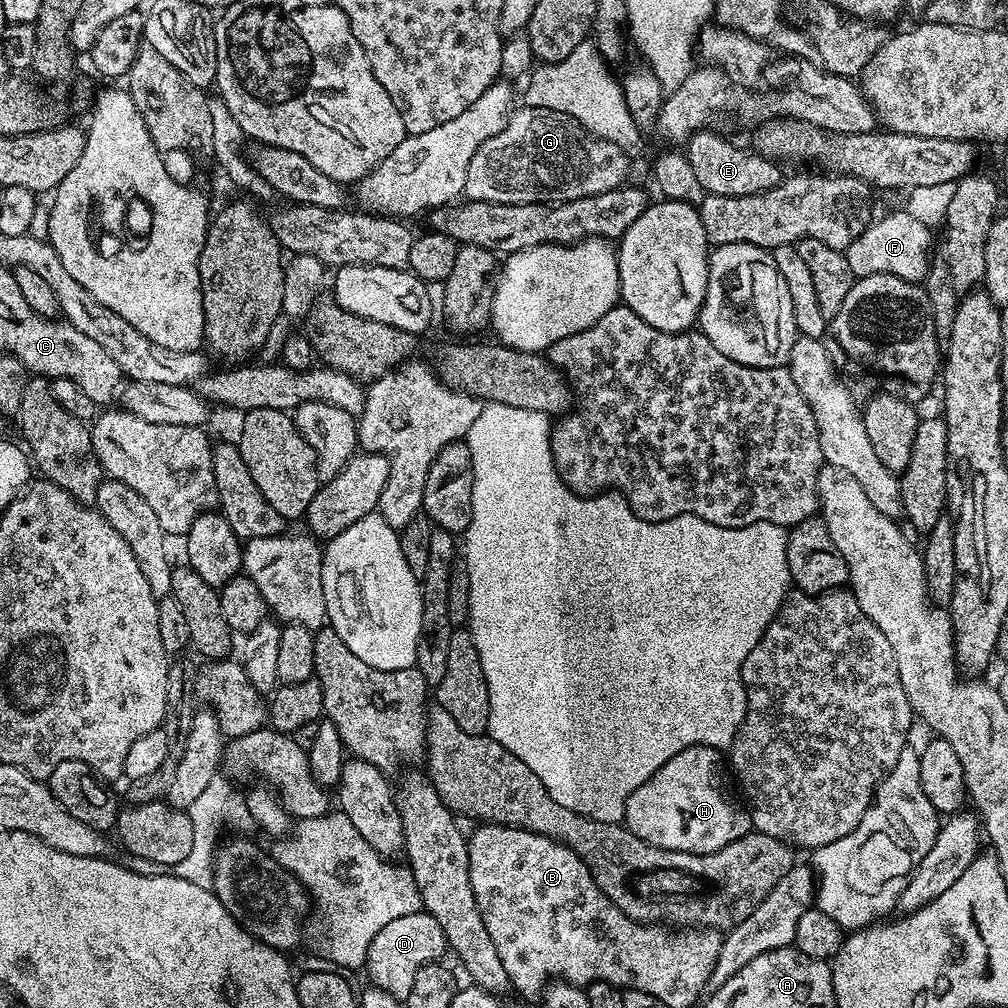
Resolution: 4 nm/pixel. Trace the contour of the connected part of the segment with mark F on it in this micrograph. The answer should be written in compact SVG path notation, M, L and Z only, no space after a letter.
M907 210L888 212L884 217L873 219L854 242L846 249L853 277L859 278L870 274L894 274L894 278L923 281L928 273L932 255L933 229L918 222Z

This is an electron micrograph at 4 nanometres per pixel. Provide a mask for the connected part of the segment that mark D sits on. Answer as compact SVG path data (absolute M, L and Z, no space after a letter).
M421 910L394 918L394 922L386 922L386 926L378 930L374 942L370 942L368 947L366 973L375 987L386 990L395 1000L402 1002L410 994L410 986L414 986L414 974L418 974L422 966L443 961L444 952L448 951L448 939L438 924L438 918Z

